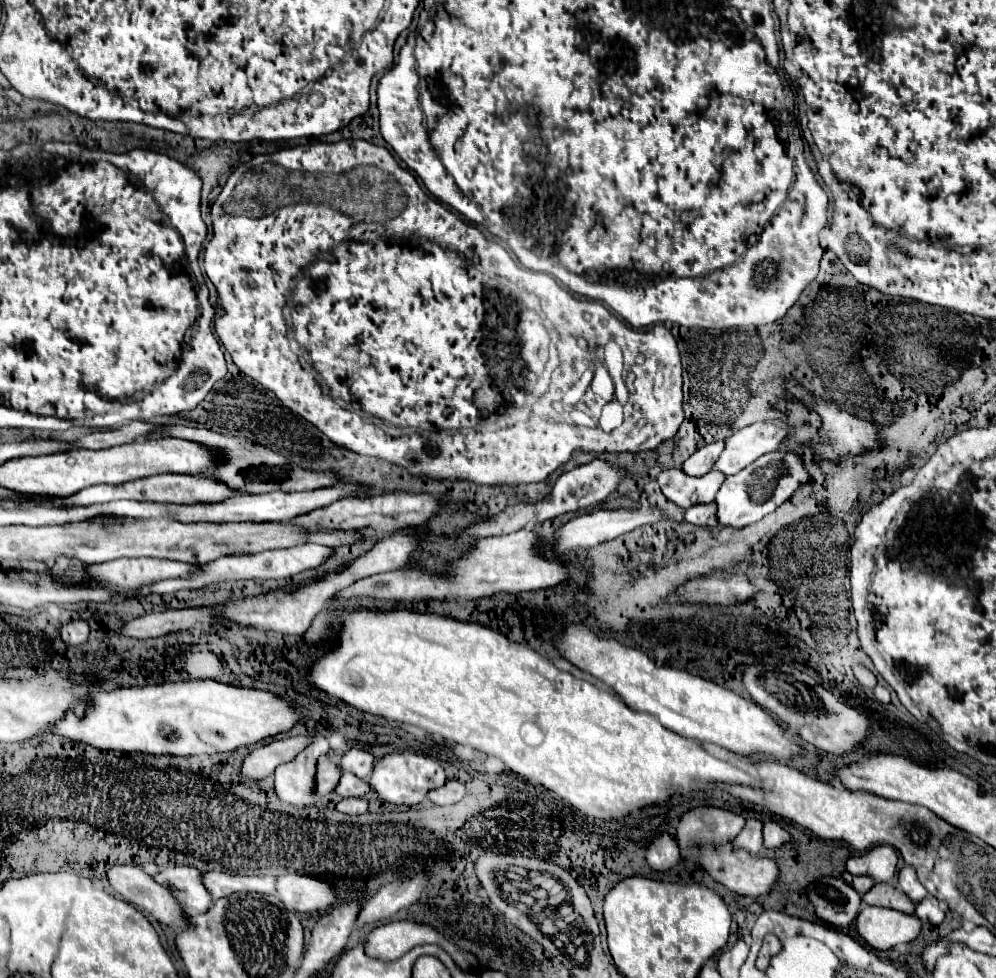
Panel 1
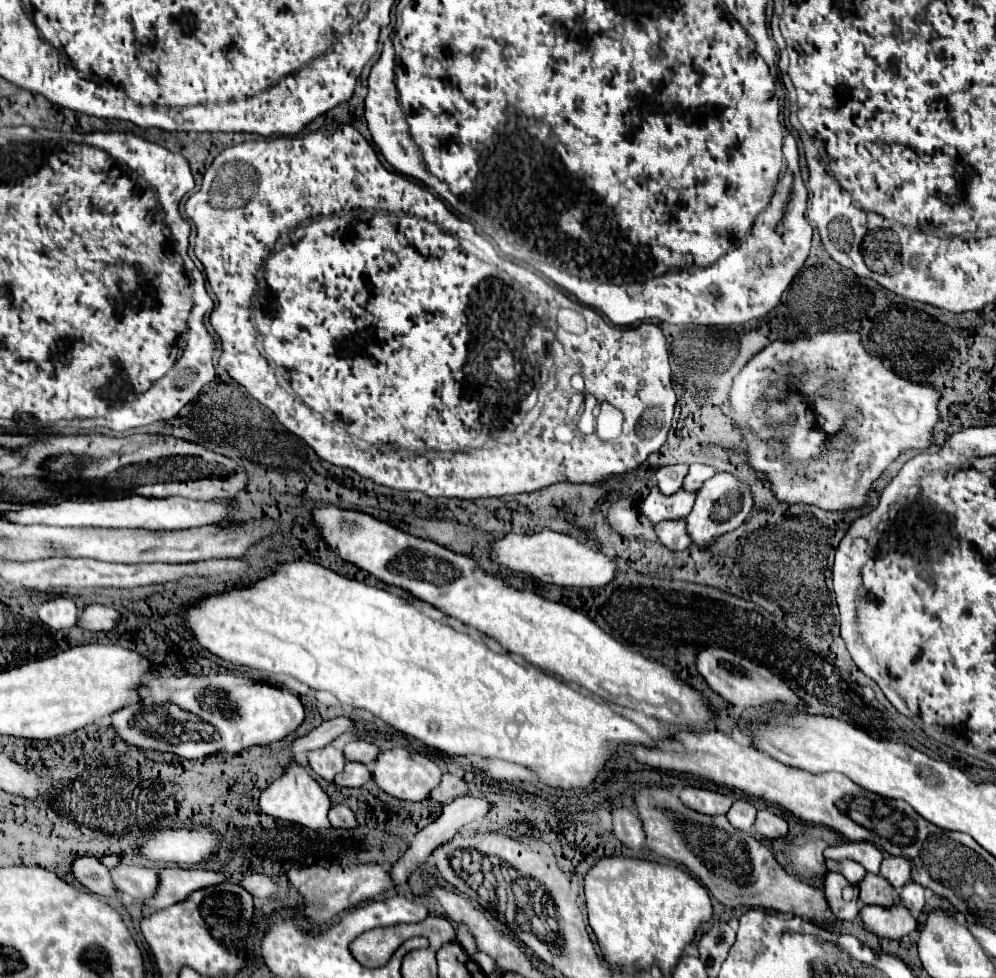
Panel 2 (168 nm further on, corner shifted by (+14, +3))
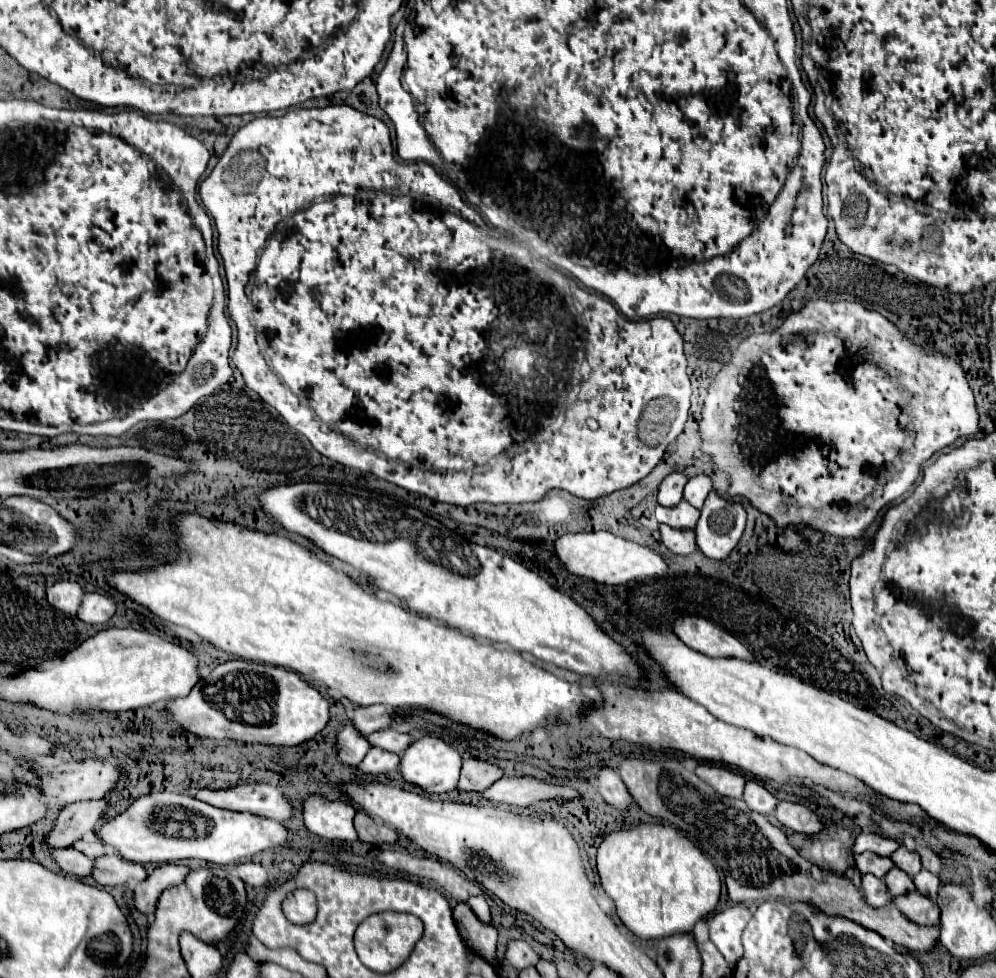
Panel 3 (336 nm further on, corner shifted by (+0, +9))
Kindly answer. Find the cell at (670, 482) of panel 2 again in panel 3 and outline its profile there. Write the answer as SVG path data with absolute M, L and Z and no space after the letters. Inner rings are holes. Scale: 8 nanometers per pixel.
M680 471L670 473L662 483L660 483L660 491L658 491L658 503L664 507L674 507L682 501L682 491L684 485L688 483L688 477Z

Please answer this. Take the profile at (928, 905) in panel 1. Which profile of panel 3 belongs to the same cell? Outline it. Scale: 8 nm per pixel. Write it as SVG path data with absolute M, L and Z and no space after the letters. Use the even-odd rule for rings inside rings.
M922 869L922 871L914 877L914 885L916 885L918 893L922 893L922 895L926 895L928 899L936 901L936 897L938 897L938 885L940 885L938 875Z

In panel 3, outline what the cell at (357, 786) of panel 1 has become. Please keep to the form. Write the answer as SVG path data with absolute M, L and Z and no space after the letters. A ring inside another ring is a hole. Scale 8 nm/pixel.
M372 747L368 751L368 755L364 757L364 761L358 765L358 769L368 775L378 775L378 773L394 771L398 767L398 763L400 763L400 757L396 753L380 751L378 747Z

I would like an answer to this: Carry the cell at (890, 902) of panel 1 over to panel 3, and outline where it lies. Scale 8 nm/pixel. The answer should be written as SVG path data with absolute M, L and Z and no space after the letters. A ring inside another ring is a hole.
M892 867L892 869L888 871L888 875L884 877L884 883L886 883L888 893L890 893L892 897L904 895L904 893L910 893L910 891L916 891L912 879L910 879L904 871L900 871L898 867Z

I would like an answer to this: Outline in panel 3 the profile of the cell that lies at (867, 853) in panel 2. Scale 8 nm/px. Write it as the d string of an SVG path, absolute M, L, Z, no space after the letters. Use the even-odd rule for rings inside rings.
M860 833L854 841L854 847L852 847L854 853L872 851L872 853L884 855L884 857L890 857L896 849L898 849L898 841L884 837L880 833Z

